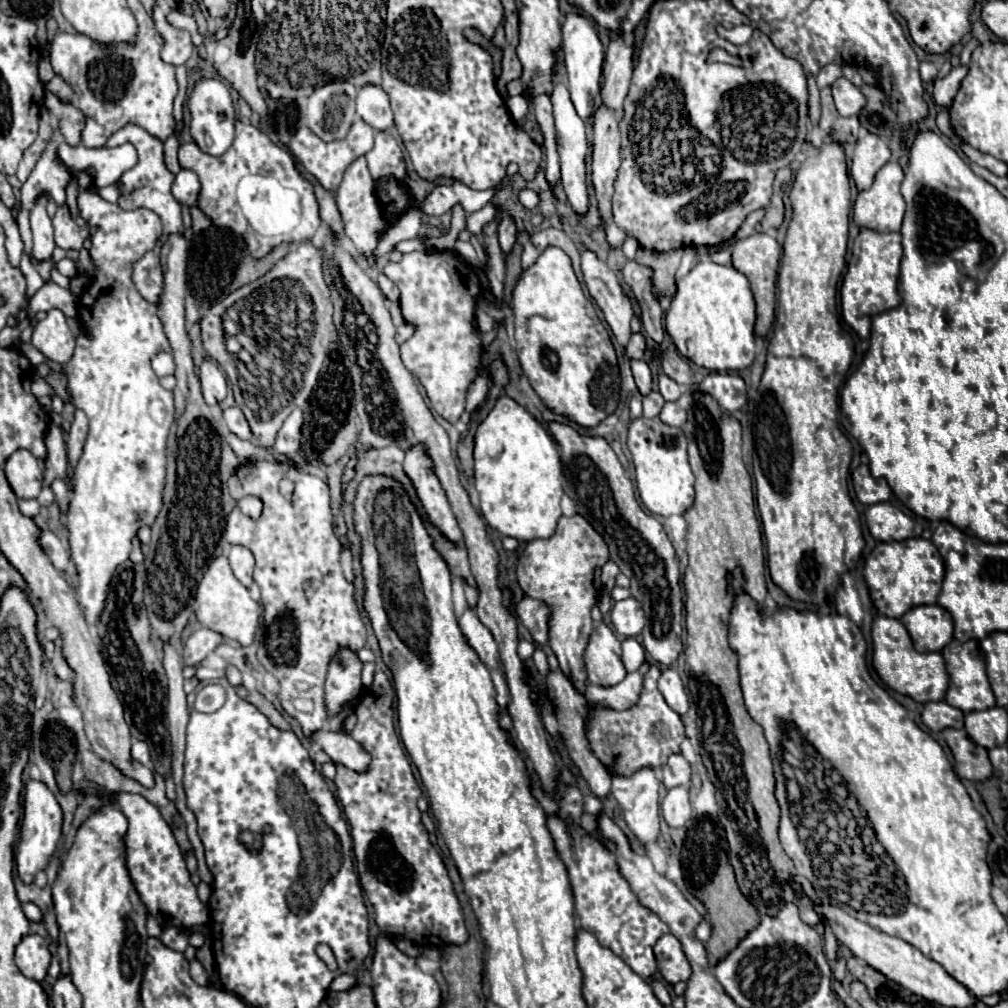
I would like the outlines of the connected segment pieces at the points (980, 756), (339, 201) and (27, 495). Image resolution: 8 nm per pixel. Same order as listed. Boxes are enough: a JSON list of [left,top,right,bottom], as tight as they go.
[[942,729,992,781],[336,157,386,261],[6,449,42,499]]

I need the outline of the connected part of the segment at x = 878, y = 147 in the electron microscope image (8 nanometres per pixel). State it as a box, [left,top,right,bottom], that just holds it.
[850,133,892,191]

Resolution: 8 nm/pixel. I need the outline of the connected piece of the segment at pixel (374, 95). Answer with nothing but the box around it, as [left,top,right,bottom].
[356,85,394,129]

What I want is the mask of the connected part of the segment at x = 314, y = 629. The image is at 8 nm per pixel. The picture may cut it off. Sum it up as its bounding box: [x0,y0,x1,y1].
[224,461,366,737]

